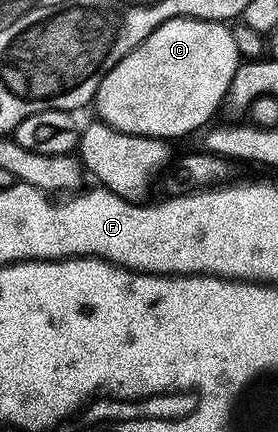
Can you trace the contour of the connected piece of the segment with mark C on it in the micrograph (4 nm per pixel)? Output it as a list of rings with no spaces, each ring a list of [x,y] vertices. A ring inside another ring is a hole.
[[[169,20],[108,70],[92,101],[93,107],[98,107],[97,119],[130,135],[161,137],[174,142],[177,136],[186,136],[197,128],[205,129],[214,120],[218,107],[230,95],[232,78],[239,63],[236,42],[225,23],[217,20]]]

